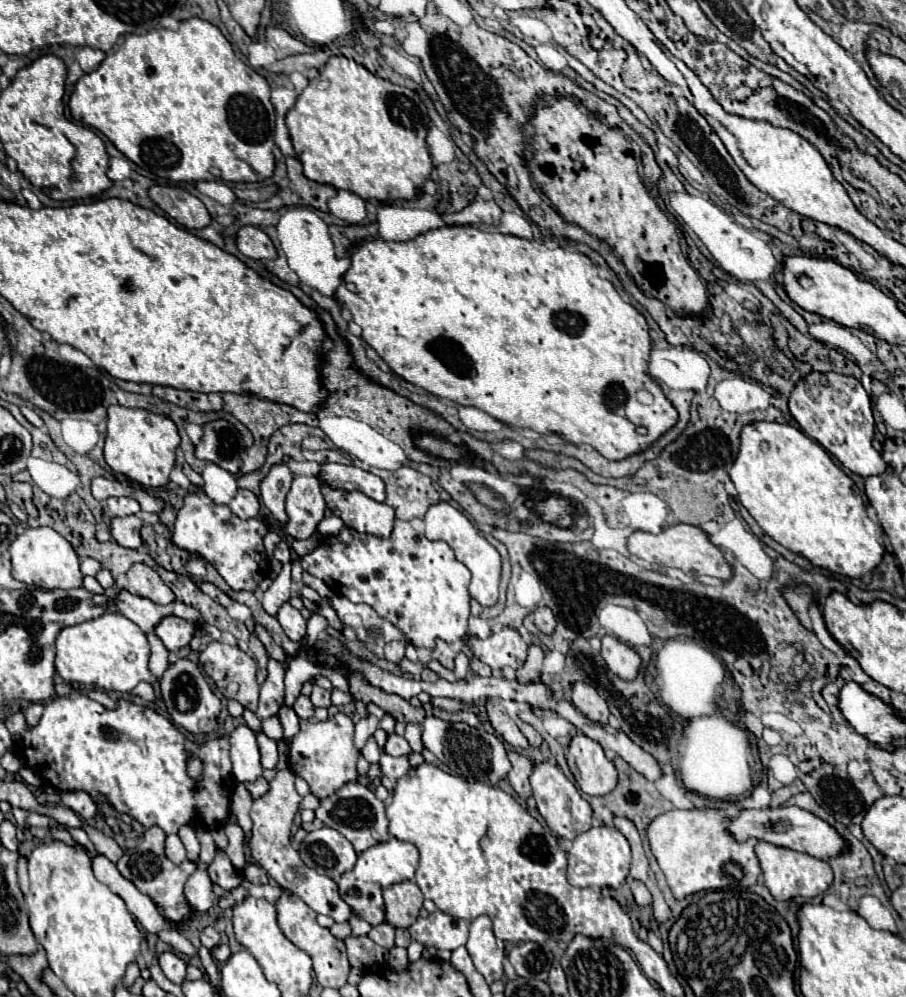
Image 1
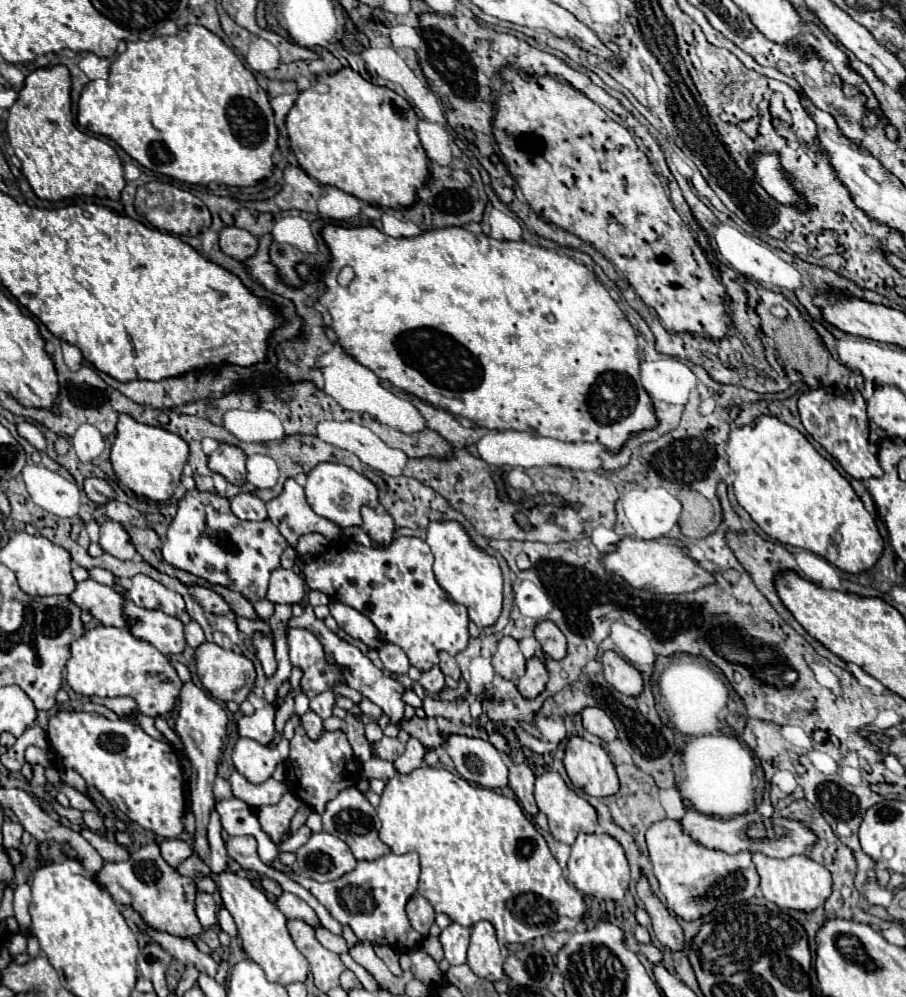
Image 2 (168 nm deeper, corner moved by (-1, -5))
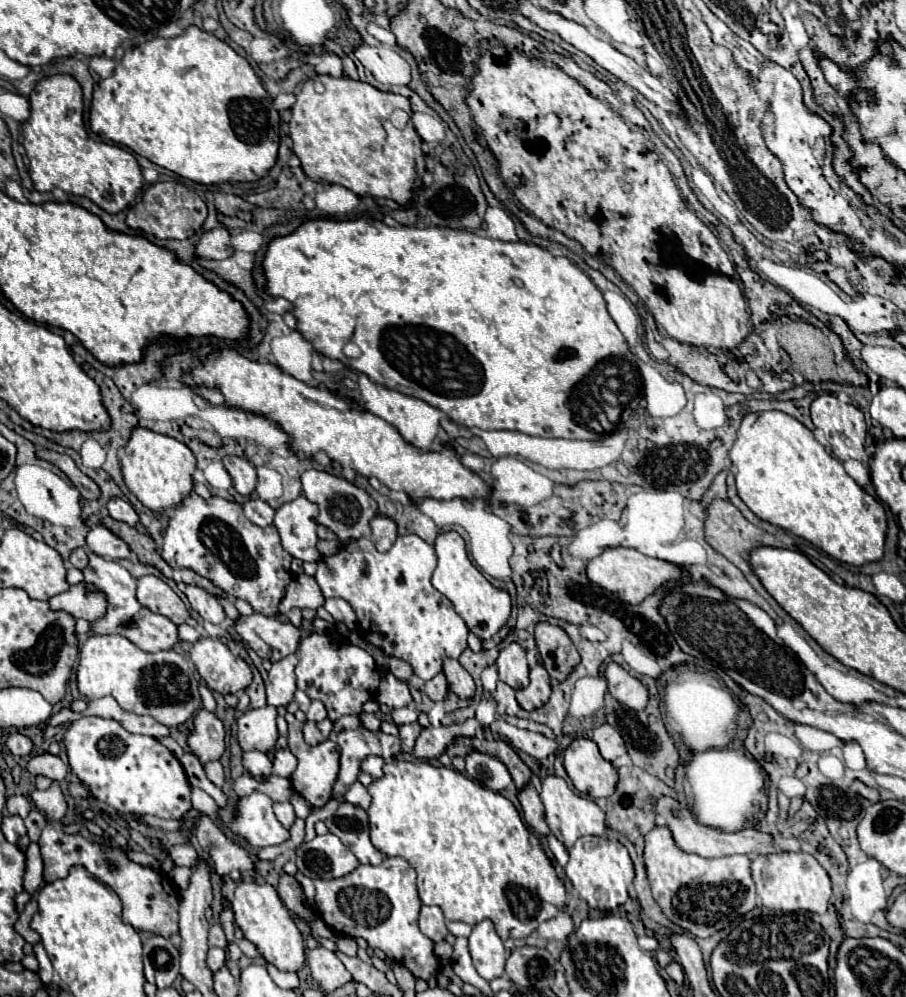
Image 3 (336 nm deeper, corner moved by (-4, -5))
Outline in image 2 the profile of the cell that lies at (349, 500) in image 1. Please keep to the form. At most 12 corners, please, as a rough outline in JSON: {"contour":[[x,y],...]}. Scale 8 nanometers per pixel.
{"contour":[[362,507],[362,531],[378,545],[390,545],[394,519]]}

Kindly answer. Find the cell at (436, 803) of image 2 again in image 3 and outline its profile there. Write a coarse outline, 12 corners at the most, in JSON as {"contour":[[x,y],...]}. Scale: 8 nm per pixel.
{"contour":[[387,763],[371,843],[447,921],[503,941],[565,887],[509,799]]}

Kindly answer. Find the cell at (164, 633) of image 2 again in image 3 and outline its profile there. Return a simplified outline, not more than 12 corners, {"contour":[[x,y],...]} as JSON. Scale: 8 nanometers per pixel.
{"contour":[[89,553],[83,579],[107,599],[89,623],[147,653],[171,649],[177,625],[135,597],[137,581],[117,561]]}

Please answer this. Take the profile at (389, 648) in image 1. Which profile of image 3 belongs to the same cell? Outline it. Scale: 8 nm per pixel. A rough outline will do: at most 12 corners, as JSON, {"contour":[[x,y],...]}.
{"contour":[[389,659],[391,673],[409,681],[413,669],[401,659]]}

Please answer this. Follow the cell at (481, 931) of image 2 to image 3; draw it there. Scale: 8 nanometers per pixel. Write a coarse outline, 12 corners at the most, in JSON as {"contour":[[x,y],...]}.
{"contour":[[485,919],[469,935],[475,969],[491,981],[505,975],[507,949]]}

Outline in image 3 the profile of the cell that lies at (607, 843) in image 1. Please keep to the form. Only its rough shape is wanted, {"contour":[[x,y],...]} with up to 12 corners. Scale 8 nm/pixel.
{"contour":[[581,837],[565,875],[593,909],[629,899],[633,861],[607,837]]}

